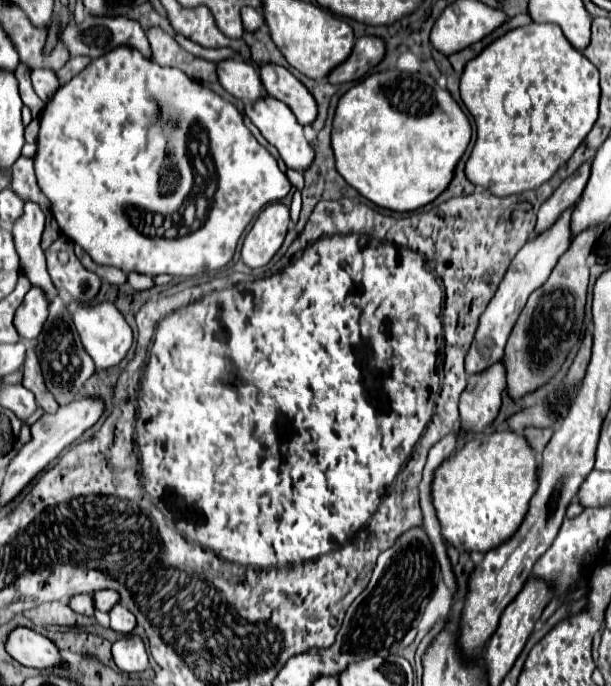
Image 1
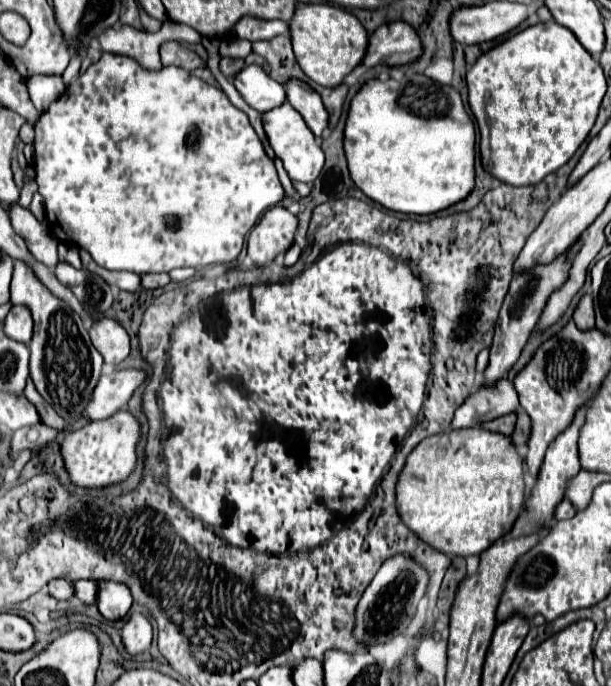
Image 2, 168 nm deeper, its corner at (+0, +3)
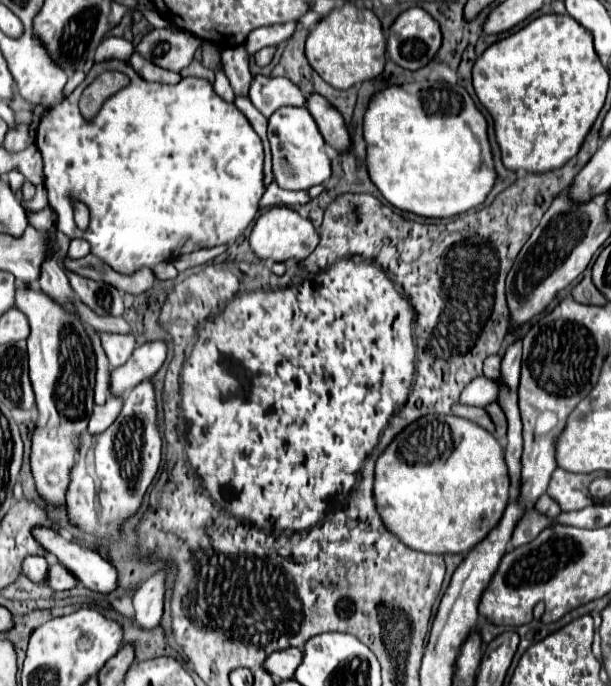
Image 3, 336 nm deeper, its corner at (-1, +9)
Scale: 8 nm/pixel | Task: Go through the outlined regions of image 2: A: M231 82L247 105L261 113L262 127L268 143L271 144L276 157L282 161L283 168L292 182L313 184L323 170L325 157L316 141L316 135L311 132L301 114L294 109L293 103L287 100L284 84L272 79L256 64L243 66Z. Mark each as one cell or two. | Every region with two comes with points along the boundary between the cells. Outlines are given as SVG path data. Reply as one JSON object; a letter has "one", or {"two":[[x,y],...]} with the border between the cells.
{"A":{"two":[[288,100],[274,107],[261,114]]}}

